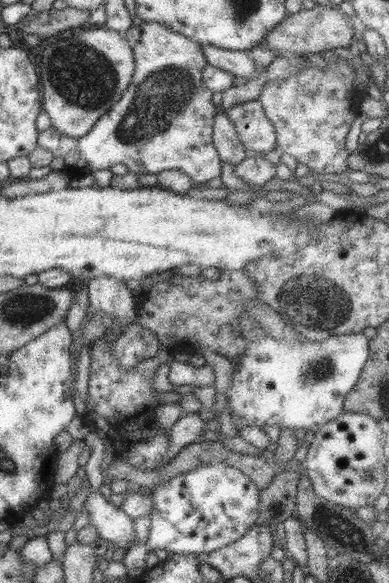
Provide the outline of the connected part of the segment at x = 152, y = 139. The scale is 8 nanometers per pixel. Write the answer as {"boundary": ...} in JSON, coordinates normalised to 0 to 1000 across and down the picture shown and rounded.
{"boundary":[[[365,36],[355,43],[337,41],[332,50],[324,51],[314,62],[324,67],[324,72],[334,77],[334,82],[342,89],[344,98],[344,127],[339,127],[339,137],[334,146],[314,161],[308,168],[237,214],[237,220],[208,233],[206,237],[185,237],[154,230],[139,218],[123,220],[98,228],[95,233],[95,249],[100,252],[126,257],[139,269],[152,268],[165,271],[172,264],[183,261],[198,261],[198,278],[185,283],[195,292],[206,292],[206,298],[234,298],[244,292],[280,290],[290,281],[319,281],[326,292],[350,298],[406,298],[422,292],[460,292],[468,298],[486,302],[494,307],[494,312],[509,319],[519,314],[555,305],[566,298],[566,273],[560,262],[555,261],[553,250],[545,244],[545,228],[548,228],[548,206],[555,192],[563,190],[560,185],[550,184],[550,178],[542,172],[542,154],[524,151],[519,141],[519,118],[530,115],[530,103],[524,103],[524,94],[517,87],[517,77],[483,69],[476,62],[437,51],[427,45],[416,45],[406,38],[375,38]]]}

